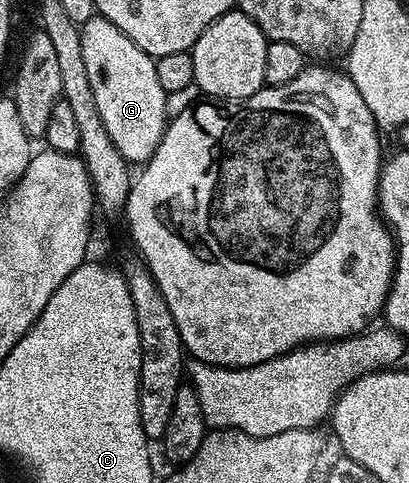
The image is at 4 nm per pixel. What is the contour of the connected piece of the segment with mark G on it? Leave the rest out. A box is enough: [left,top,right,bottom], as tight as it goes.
[80,16,167,165]

